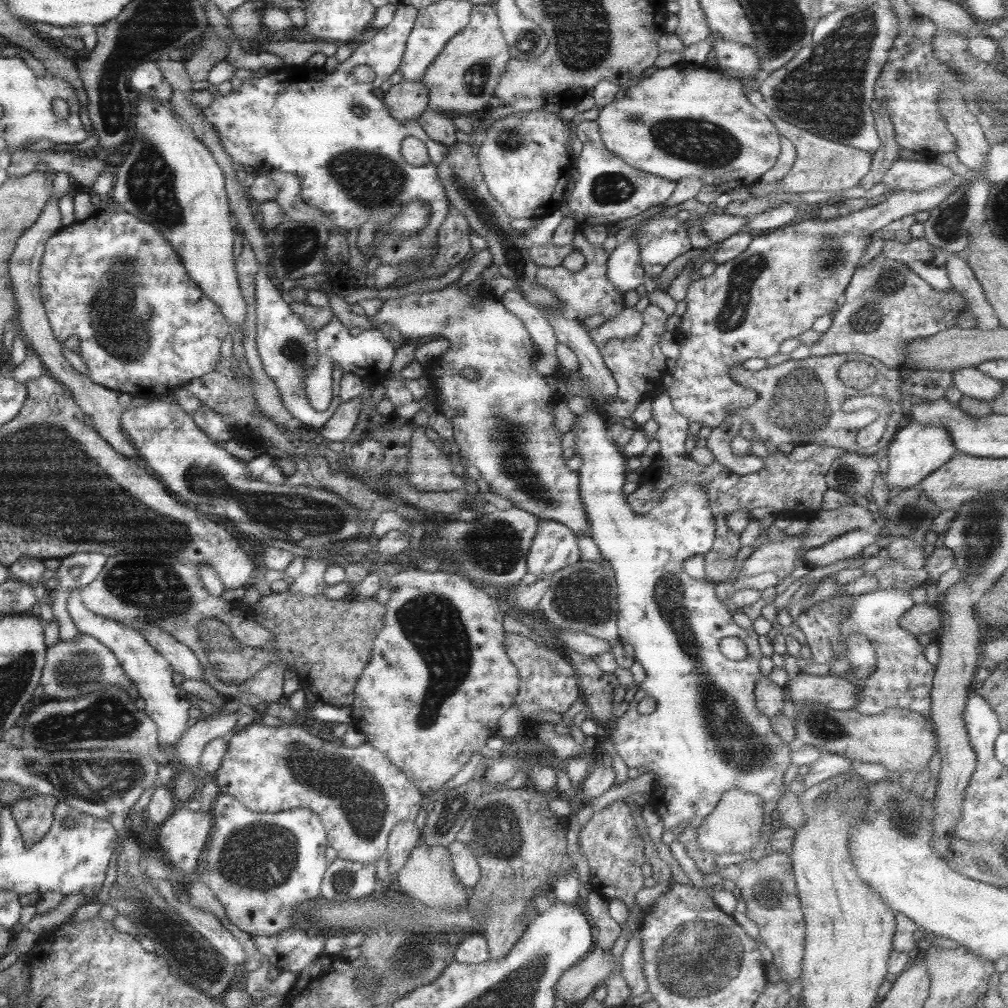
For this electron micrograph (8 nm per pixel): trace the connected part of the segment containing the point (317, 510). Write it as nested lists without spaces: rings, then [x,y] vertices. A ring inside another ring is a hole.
[[[174,390],[165,396],[166,400],[162,400],[162,395],[155,395],[153,398],[144,398],[132,403],[128,397],[118,393],[117,402],[124,405],[120,416],[120,427],[135,447],[138,458],[141,458],[139,460],[141,466],[151,468],[151,472],[157,476],[158,481],[176,500],[187,500],[196,505],[209,502],[211,506],[225,512],[229,516],[229,520],[255,524],[255,528],[259,532],[263,532],[275,540],[289,542],[289,544],[303,540],[305,536],[307,536],[307,546],[335,542],[335,540],[353,540],[355,536],[361,536],[359,520],[357,520],[357,511],[361,510],[349,506],[345,500],[339,499],[321,488],[303,485],[291,487],[283,484],[277,486],[259,479],[247,478],[246,463],[227,453],[202,430],[199,430],[190,415],[175,404]]]

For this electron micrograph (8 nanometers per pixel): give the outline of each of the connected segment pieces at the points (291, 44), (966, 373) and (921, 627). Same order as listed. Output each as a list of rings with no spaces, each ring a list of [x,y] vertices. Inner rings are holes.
[[[264,39],[260,46],[262,51],[270,52],[275,56],[280,56],[287,66],[301,66],[309,56],[315,52],[321,52],[326,56],[332,56],[337,50],[337,44],[333,42],[323,42],[313,40],[311,42],[298,41],[277,41],[275,39]]]
[[[965,367],[951,372],[953,387],[958,392],[971,398],[977,398],[981,402],[989,403],[1005,386],[1001,381],[991,378],[975,367]]]
[[[915,603],[901,618],[898,623],[901,629],[907,633],[918,637],[922,634],[928,634],[932,630],[936,630],[941,624],[941,615],[937,608],[931,607],[927,603]]]

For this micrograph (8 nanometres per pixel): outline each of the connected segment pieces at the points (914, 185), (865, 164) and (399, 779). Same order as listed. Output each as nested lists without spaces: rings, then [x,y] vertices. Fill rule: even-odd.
[[[897,158],[884,172],[881,182],[888,189],[923,192],[947,182],[951,175],[952,172],[947,166],[935,161],[920,162]]]
[[[763,100],[754,106],[772,122],[778,134],[790,140],[795,148],[795,159],[791,168],[778,180],[779,186],[784,190],[795,193],[817,191],[833,194],[835,190],[858,186],[859,180],[869,171],[874,152],[865,152],[865,150],[857,150],[857,148],[851,148],[845,144],[838,144],[838,142],[829,142],[829,140],[823,140],[806,130],[799,129],[790,122],[779,119]]]
[[[258,720],[252,722],[250,725],[239,729],[237,734],[229,734],[227,738],[227,749],[225,755],[222,757],[221,763],[213,777],[215,786],[218,788],[221,795],[227,794],[231,798],[239,801],[248,811],[256,813],[274,813],[275,811],[286,811],[291,809],[304,808],[317,814],[320,824],[326,833],[326,840],[328,846],[331,846],[336,852],[336,858],[347,860],[349,862],[360,862],[361,864],[373,864],[377,858],[386,854],[386,844],[388,842],[388,835],[391,828],[399,822],[413,822],[416,818],[417,811],[420,808],[420,801],[424,794],[419,792],[413,783],[407,780],[389,760],[369,746],[369,743],[363,743],[355,748],[346,748],[345,746],[337,746],[333,741],[326,742],[326,740],[319,739],[302,730],[300,727],[290,725],[288,723],[279,727],[263,726]]]

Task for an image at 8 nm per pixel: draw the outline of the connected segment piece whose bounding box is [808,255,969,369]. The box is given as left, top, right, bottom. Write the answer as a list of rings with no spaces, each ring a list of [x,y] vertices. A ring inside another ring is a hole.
[[[875,256],[863,266],[856,268],[845,291],[843,304],[831,315],[829,328],[819,335],[819,339],[809,346],[809,355],[823,357],[833,354],[863,354],[875,358],[889,369],[899,369],[902,365],[902,350],[905,344],[919,338],[930,337],[939,331],[956,326],[960,312],[969,310],[965,300],[951,291],[932,290],[901,261]]]

